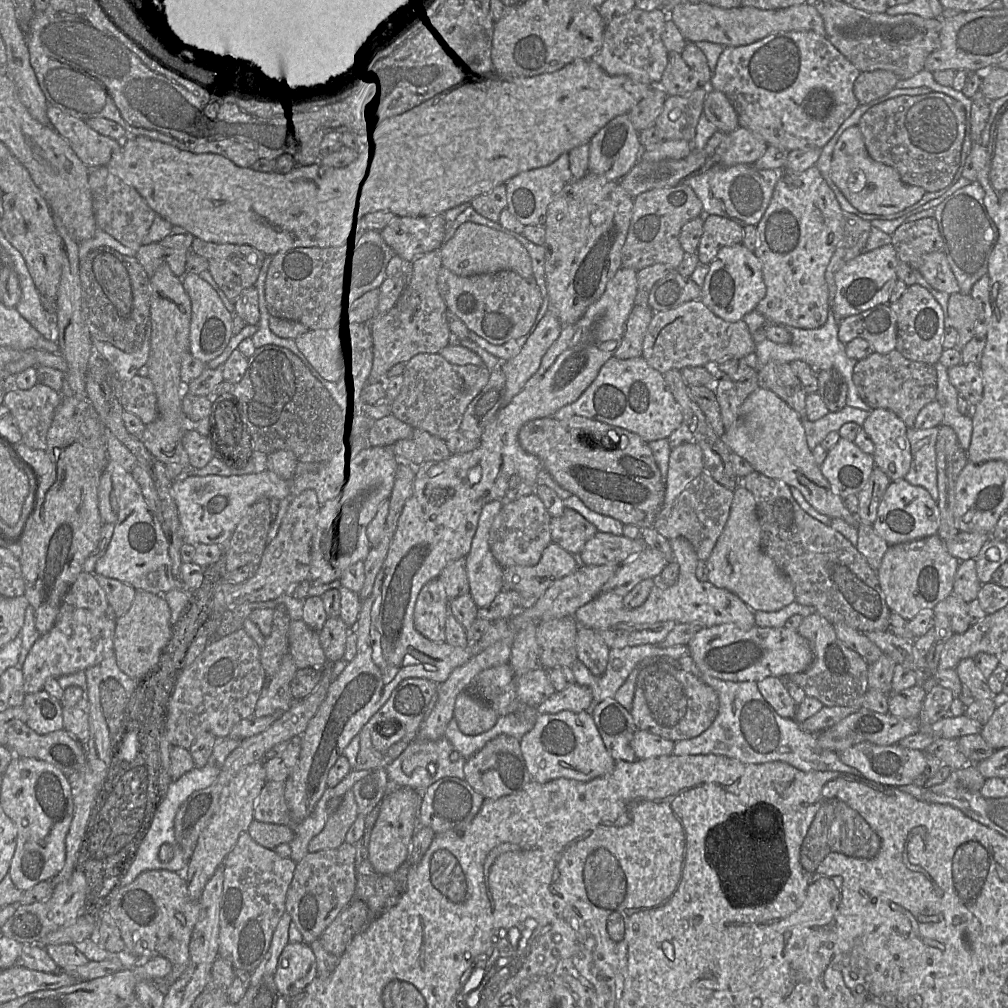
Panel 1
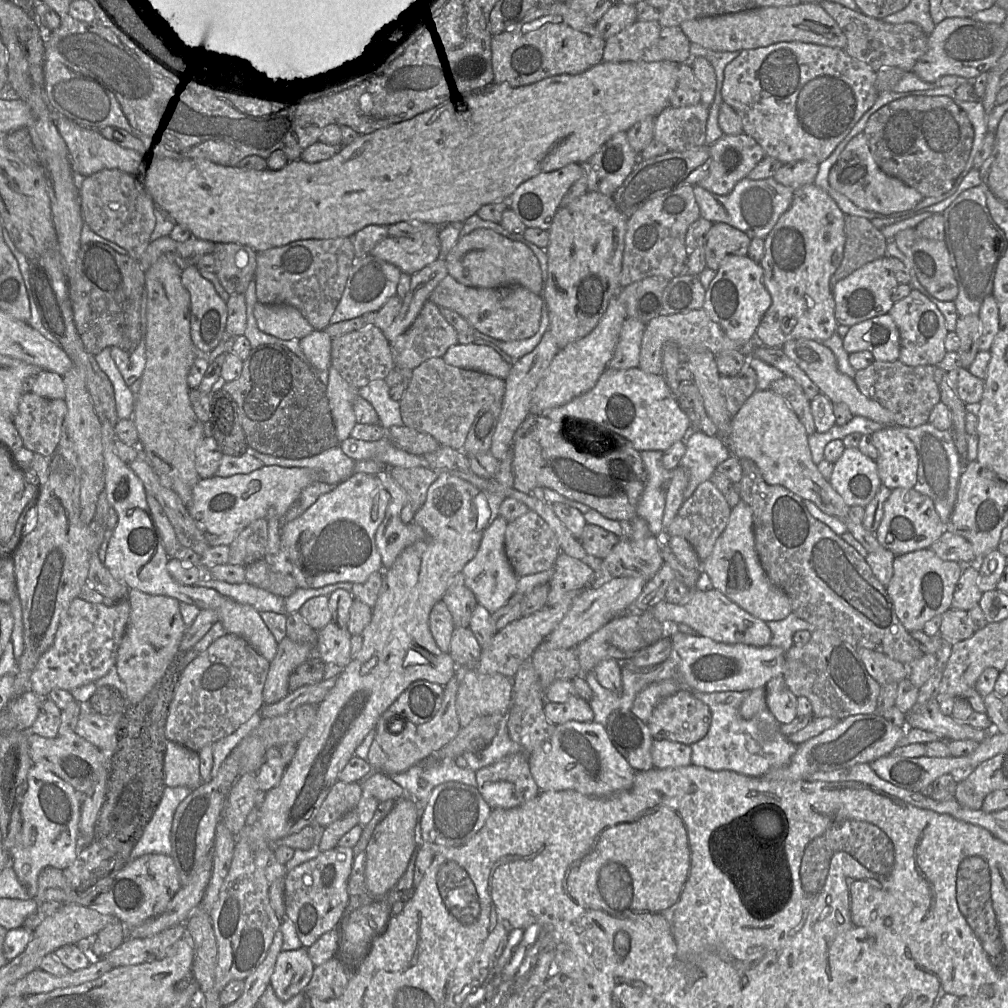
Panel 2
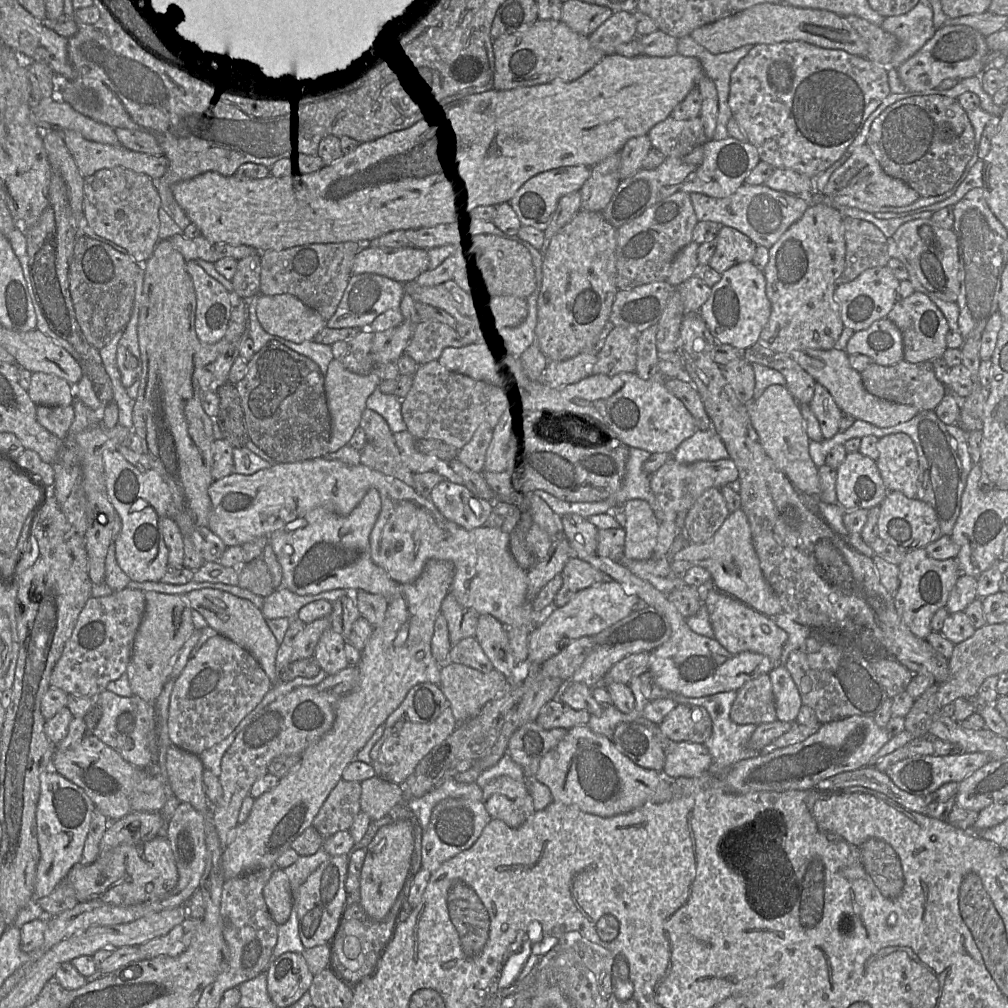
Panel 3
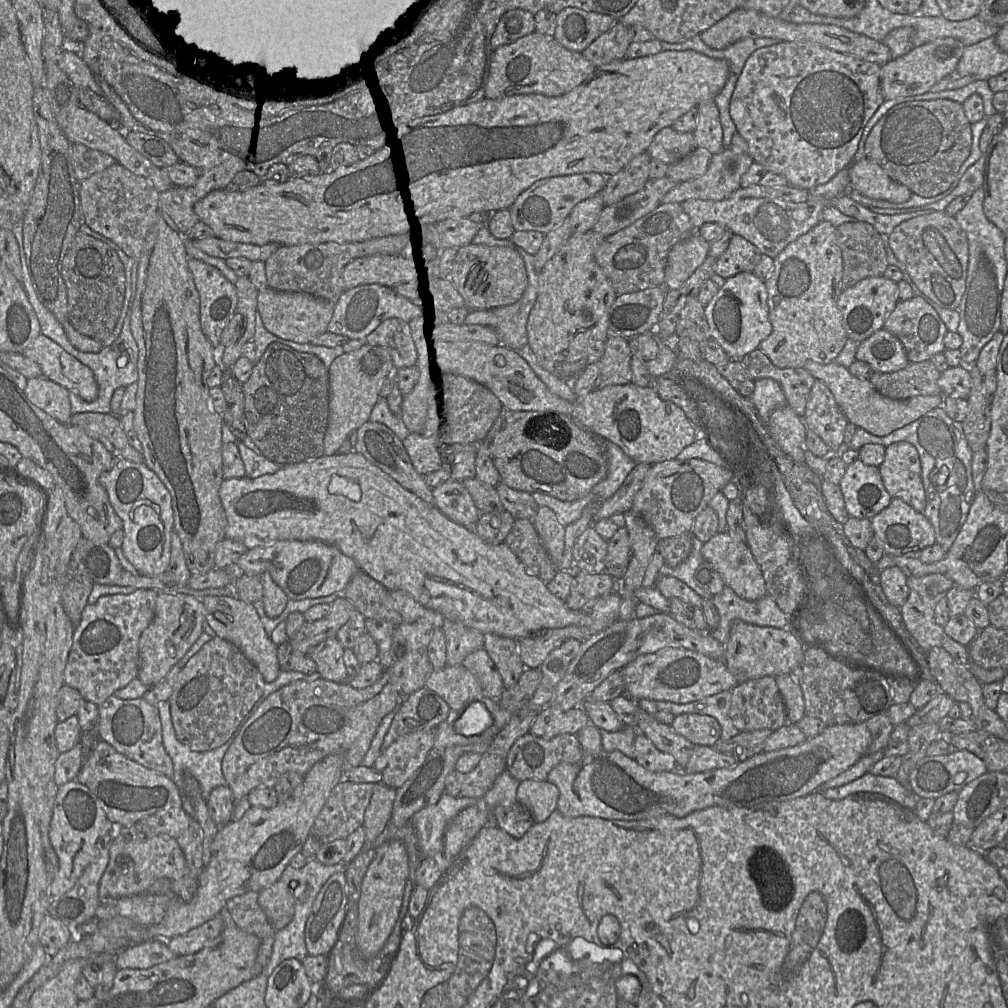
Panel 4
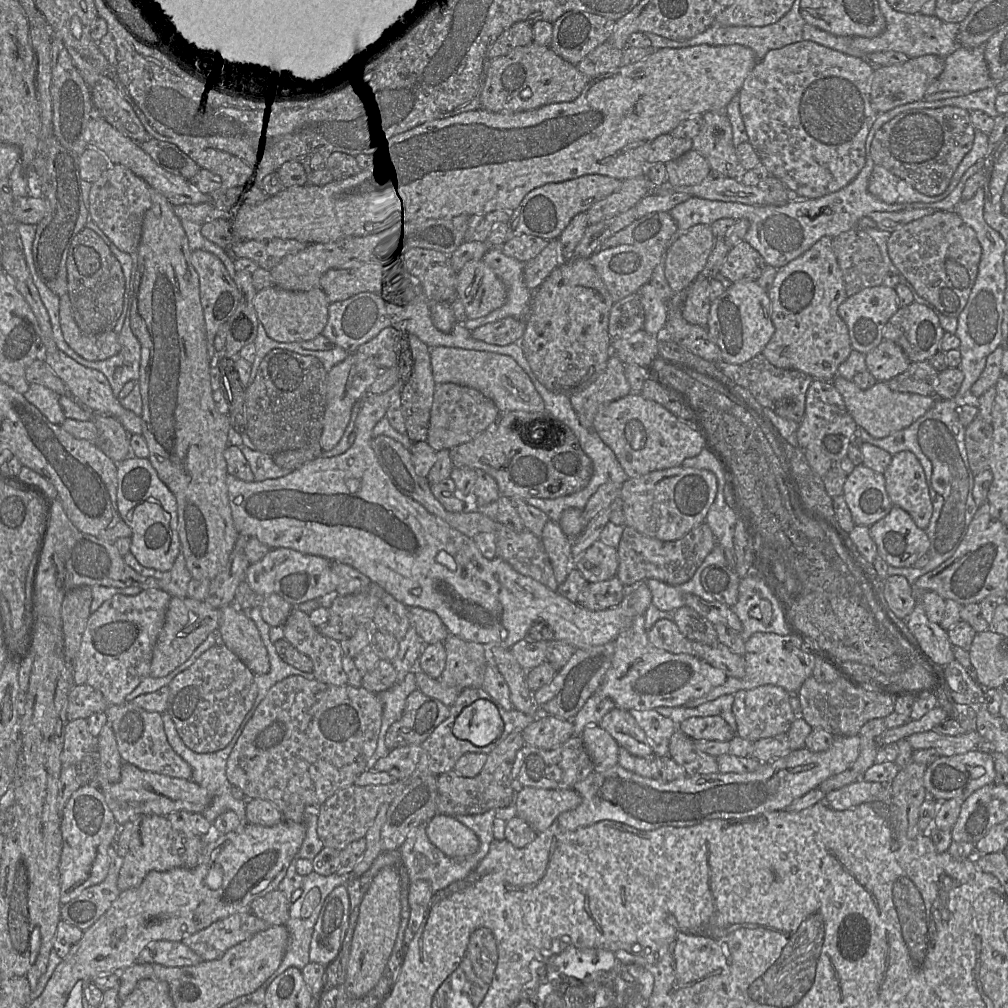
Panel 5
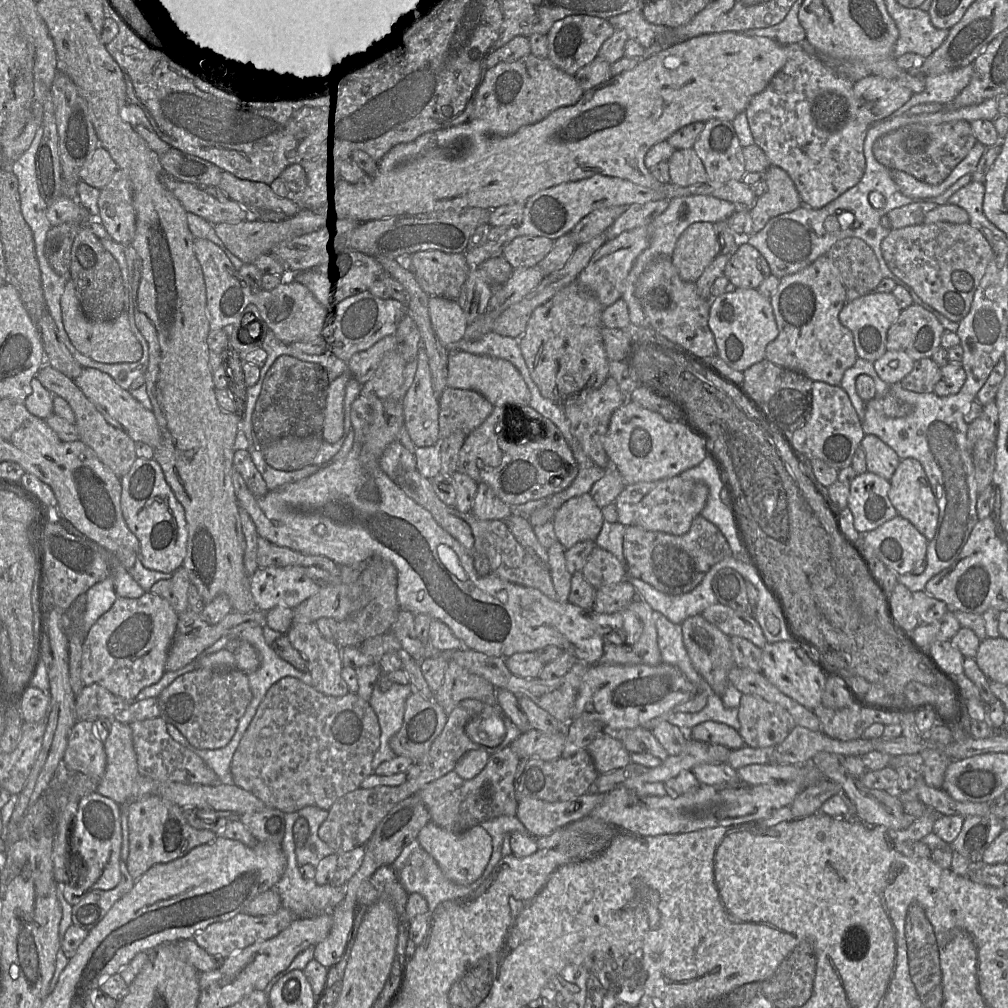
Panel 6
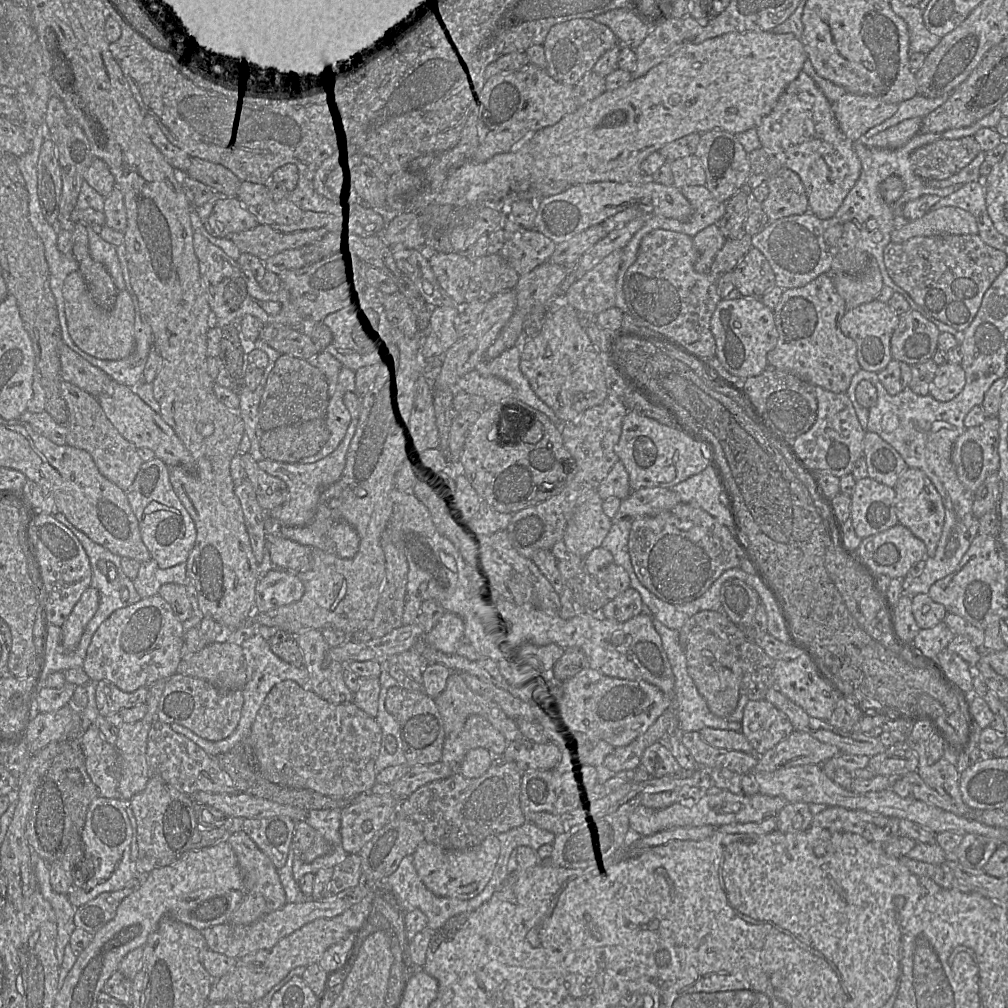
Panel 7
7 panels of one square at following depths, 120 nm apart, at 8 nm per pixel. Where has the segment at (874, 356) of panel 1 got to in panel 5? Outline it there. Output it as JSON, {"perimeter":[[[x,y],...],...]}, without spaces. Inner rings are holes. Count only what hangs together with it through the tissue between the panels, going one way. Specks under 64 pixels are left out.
{"perimeter":[[[929,361],[910,362],[907,370],[885,383],[893,391],[936,396],[935,383],[938,373]]]}

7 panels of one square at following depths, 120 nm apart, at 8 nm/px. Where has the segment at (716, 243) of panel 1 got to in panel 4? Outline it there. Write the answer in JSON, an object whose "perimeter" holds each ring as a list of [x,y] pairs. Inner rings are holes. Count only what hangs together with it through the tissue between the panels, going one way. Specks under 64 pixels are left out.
{"perimeter":[[[733,234],[725,252],[716,259],[715,274],[727,279],[741,272],[753,272],[761,256],[761,251],[754,244]]]}

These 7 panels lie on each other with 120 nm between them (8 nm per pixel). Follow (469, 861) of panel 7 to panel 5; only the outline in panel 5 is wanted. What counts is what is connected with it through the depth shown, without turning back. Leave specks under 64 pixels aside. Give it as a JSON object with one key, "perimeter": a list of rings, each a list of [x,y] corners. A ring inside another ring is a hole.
{"perimeter":[[[436,814],[426,825],[430,842],[446,856],[461,861],[479,847],[477,835],[452,816]]]}

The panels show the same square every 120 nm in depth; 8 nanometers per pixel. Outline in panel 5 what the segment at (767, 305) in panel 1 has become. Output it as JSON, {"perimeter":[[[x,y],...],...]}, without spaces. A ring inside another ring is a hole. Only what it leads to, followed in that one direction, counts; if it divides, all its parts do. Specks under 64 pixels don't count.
{"perimeter":[[[832,237],[820,238],[802,255],[777,269],[773,285],[767,293],[771,301],[771,320],[775,331],[765,346],[763,355],[777,368],[795,369],[809,374],[813,379],[832,381],[838,375],[838,367],[853,349],[848,327],[838,314],[839,305],[848,296],[844,288],[842,271],[832,247]]]}

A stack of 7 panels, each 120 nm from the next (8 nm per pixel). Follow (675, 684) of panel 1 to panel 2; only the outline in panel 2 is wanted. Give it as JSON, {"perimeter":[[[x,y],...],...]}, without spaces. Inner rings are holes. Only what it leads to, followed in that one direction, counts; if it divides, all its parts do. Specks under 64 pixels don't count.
{"perimeter":[[[684,690],[662,699],[647,722],[654,740],[670,740],[687,745],[705,737],[710,724],[710,708]]]}

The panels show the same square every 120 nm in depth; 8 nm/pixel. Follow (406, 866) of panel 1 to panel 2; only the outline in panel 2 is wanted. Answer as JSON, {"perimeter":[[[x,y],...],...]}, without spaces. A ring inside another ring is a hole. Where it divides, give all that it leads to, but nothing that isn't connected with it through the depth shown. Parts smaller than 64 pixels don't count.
{"perimeter":[[[387,800],[379,803],[372,819],[367,825],[363,827],[360,839],[353,847],[354,861],[350,878],[348,880],[349,903],[344,917],[340,923],[342,931],[340,955],[345,961],[345,963],[348,965],[348,967],[352,970],[356,970],[362,965],[362,963],[365,961],[365,959],[370,953],[373,941],[382,933],[384,933],[387,929],[389,920],[392,917],[391,908],[393,907],[393,905],[399,901],[407,902],[413,896],[414,893],[414,870],[420,842],[416,843],[415,849],[410,857],[406,871],[401,876],[395,887],[391,889],[383,898],[374,898],[369,893],[366,886],[366,848],[376,826],[389,814],[395,804],[395,801],[396,800]],[[373,901],[377,901],[376,905],[371,904],[371,902]]]}

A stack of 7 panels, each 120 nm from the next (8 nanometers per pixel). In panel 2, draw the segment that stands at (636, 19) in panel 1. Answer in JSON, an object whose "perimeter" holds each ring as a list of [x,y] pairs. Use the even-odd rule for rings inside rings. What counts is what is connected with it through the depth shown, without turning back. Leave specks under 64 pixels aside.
{"perimeter":[[[637,20],[605,41],[603,61],[621,63],[664,60],[658,46],[661,29],[658,21]]]}

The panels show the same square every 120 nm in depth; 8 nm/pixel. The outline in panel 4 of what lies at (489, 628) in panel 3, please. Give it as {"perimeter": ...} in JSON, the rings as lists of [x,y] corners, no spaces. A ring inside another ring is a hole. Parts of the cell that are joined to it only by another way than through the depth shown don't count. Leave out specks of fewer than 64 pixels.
{"perimeter":[[[485,633],[484,649],[495,663],[505,689],[514,687],[524,671],[524,664],[518,653],[517,640]]]}

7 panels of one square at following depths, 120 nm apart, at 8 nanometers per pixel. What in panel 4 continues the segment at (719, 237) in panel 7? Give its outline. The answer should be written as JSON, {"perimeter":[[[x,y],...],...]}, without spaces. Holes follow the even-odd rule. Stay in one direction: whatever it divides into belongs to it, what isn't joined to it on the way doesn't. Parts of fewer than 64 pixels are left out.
{"perimeter":[[[696,231],[674,245],[668,253],[663,287],[666,290],[681,288],[709,256],[709,247],[710,243]]]}

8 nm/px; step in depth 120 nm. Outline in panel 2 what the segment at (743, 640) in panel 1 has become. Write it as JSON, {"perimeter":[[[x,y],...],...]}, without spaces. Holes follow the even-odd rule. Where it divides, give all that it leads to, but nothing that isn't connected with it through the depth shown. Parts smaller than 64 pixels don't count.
{"perimeter":[[[675,623],[664,624],[667,636],[672,640],[672,651],[668,659],[673,662],[683,681],[697,691],[750,691],[765,687],[769,680],[784,673],[785,652],[781,648],[720,643],[705,636],[692,636],[678,631]]]}

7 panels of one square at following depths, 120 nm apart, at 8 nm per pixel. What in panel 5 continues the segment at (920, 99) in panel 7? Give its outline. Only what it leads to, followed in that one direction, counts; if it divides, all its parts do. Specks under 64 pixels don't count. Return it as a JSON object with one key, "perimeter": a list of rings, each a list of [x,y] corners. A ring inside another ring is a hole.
{"perimeter":[[[984,47],[959,48],[944,58],[945,67],[938,76],[939,92],[969,94],[995,86],[984,57]]]}

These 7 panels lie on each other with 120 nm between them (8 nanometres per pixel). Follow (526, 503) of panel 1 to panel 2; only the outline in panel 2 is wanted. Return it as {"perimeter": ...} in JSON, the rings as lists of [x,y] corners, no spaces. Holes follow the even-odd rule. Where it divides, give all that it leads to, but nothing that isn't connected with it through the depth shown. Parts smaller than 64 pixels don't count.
{"perimeter":[[[531,510],[507,523],[504,547],[507,559],[518,578],[552,568],[558,554],[561,553],[548,524]]]}

